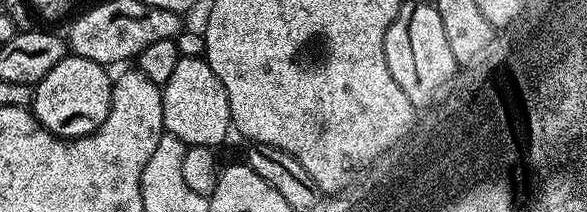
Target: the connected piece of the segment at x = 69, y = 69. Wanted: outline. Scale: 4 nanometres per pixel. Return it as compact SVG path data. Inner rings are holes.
M75 56L63 58L58 64L54 64L54 68L50 68L50 72L46 72L46 76L42 81L35 83L36 95L30 109L47 130L59 134L61 138L74 139L86 136L101 126L110 112L113 79L108 78L108 74L109 71L98 65L94 60L86 60Z

